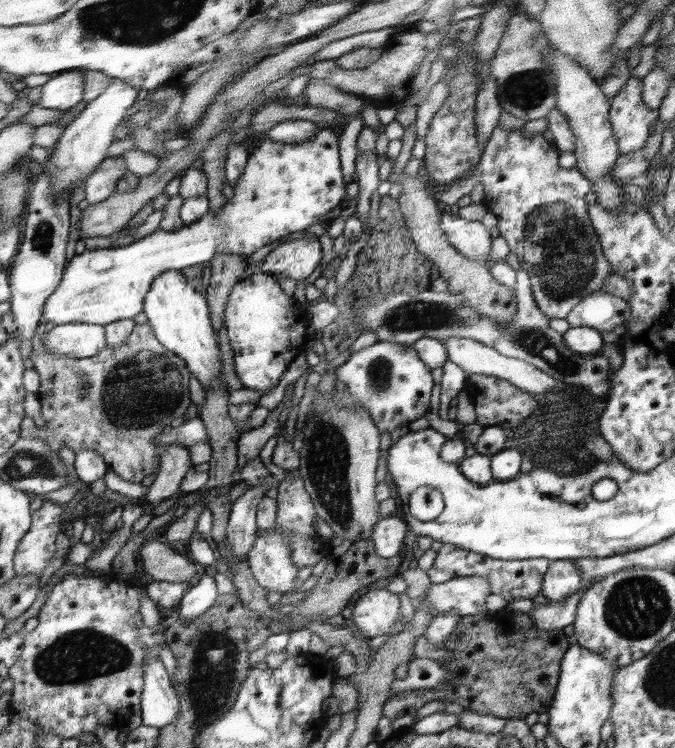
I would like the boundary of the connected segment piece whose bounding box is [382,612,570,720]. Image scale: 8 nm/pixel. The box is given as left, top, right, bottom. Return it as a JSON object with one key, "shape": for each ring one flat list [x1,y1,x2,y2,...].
{"shape":[[505,612,498,613,495,616,494,620,482,619,482,617,478,616,466,616,460,618,458,621,458,625,456,625,456,629,454,629,454,633,450,635,448,640,444,643,444,649,450,651,453,656,451,656,451,660,440,660,440,664,443,667,446,667,449,670,449,676,438,689,428,689,428,690,418,690,418,691,410,691,410,692,400,692,400,694,392,694,390,696,390,700,386,700,384,703,382,712,383,716,386,718,402,718,403,716,411,716,416,713,417,710,423,708,428,702,434,702,434,700,438,700,438,702,449,702,456,703,463,706,465,709,470,709,476,711,478,714,484,715,492,715,498,718,507,719,511,718,520,718,524,719,530,712,537,712,538,714,543,712,548,712,551,707,551,703,554,701,555,690,558,688,559,683,559,674,562,672,562,660,563,657,566,656,567,650,570,648,570,644,568,643,568,636,566,636,564,630,562,629,553,629,550,631,544,631,540,629,536,629,534,627,534,623,532,623,532,619,530,619,530,615,526,613,510,613,506,614]]}

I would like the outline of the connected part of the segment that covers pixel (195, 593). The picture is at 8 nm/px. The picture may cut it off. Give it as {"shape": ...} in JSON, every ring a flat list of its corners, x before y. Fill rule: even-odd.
{"shape":[[203,574,196,586,192,586,185,594,179,606,178,620,192,622,194,618,202,616,210,606,214,605,218,594,215,578]]}

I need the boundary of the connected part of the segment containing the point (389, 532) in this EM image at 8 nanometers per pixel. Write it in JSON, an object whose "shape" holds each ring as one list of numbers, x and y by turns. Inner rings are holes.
{"shape":[[393,516,381,518,373,529,370,538,374,544,375,552,382,557,397,556,404,548,404,536,408,532,404,519]]}

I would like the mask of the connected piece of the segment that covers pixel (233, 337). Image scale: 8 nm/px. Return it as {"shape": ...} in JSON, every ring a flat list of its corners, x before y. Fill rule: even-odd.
{"shape":[[254,272,250,278,236,282,228,297,228,304,223,316,224,331,228,333,229,343,234,351,234,368,244,388,258,390,262,395,270,392,278,385,280,376,288,370,298,354,302,354,302,346,306,342,306,326,309,317,296,299,289,296,278,286,274,277,270,278,263,272]]}

